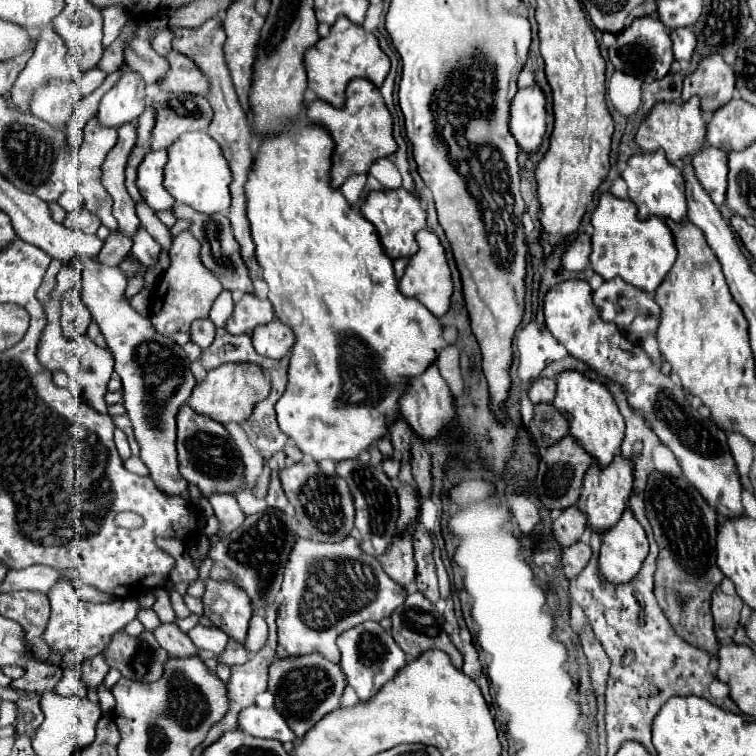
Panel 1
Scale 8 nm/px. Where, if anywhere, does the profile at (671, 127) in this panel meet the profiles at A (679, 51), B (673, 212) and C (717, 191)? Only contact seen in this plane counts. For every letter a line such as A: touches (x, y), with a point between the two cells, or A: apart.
A: apart
B: touches (664, 154)
C: touches (700, 150)

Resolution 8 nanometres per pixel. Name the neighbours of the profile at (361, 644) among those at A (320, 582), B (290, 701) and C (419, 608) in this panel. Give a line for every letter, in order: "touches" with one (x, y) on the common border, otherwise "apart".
A: touches (347, 630)
B: touches (343, 673)
C: touches (398, 645)

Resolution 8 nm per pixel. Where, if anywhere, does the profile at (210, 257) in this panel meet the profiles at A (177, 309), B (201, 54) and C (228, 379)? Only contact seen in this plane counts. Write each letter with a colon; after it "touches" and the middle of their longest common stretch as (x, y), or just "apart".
A: touches (203, 262)
B: touches (239, 246)
C: apart

